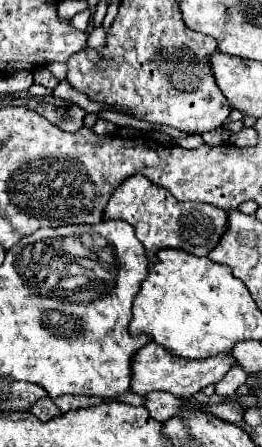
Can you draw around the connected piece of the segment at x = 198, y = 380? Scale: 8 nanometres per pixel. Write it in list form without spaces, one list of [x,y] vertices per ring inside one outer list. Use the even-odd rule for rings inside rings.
[[[151,341],[149,345],[141,347],[131,359],[131,393],[147,395],[151,391],[167,391],[167,393],[173,393],[175,397],[189,399],[197,391],[205,389],[207,385],[219,383],[231,365],[235,365],[235,361],[229,353],[221,353],[217,357],[209,357],[203,361],[187,361],[187,359],[173,357],[161,345]]]

